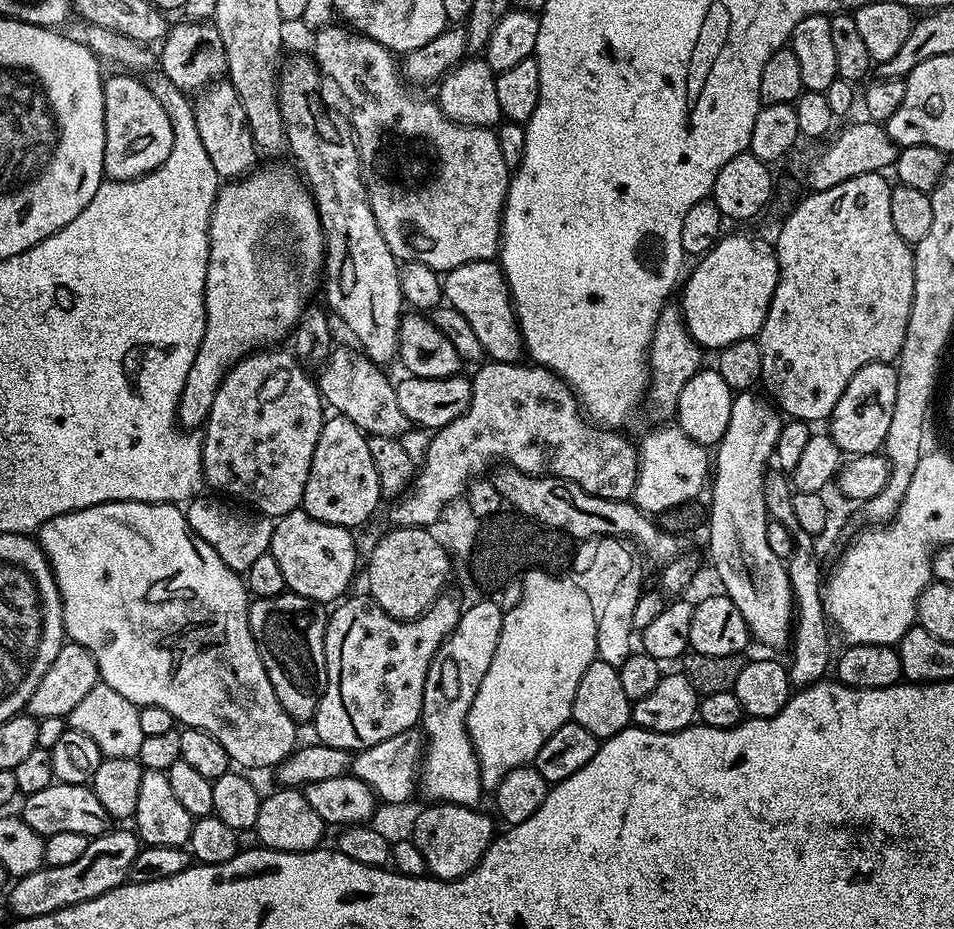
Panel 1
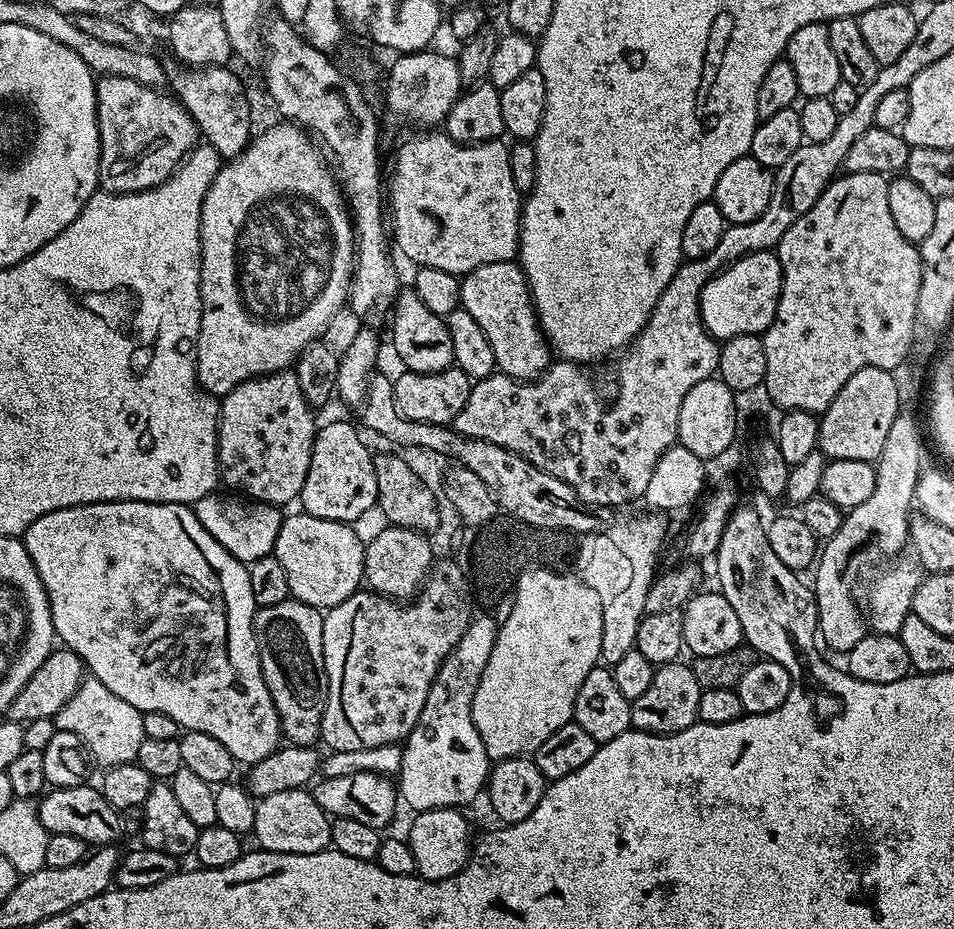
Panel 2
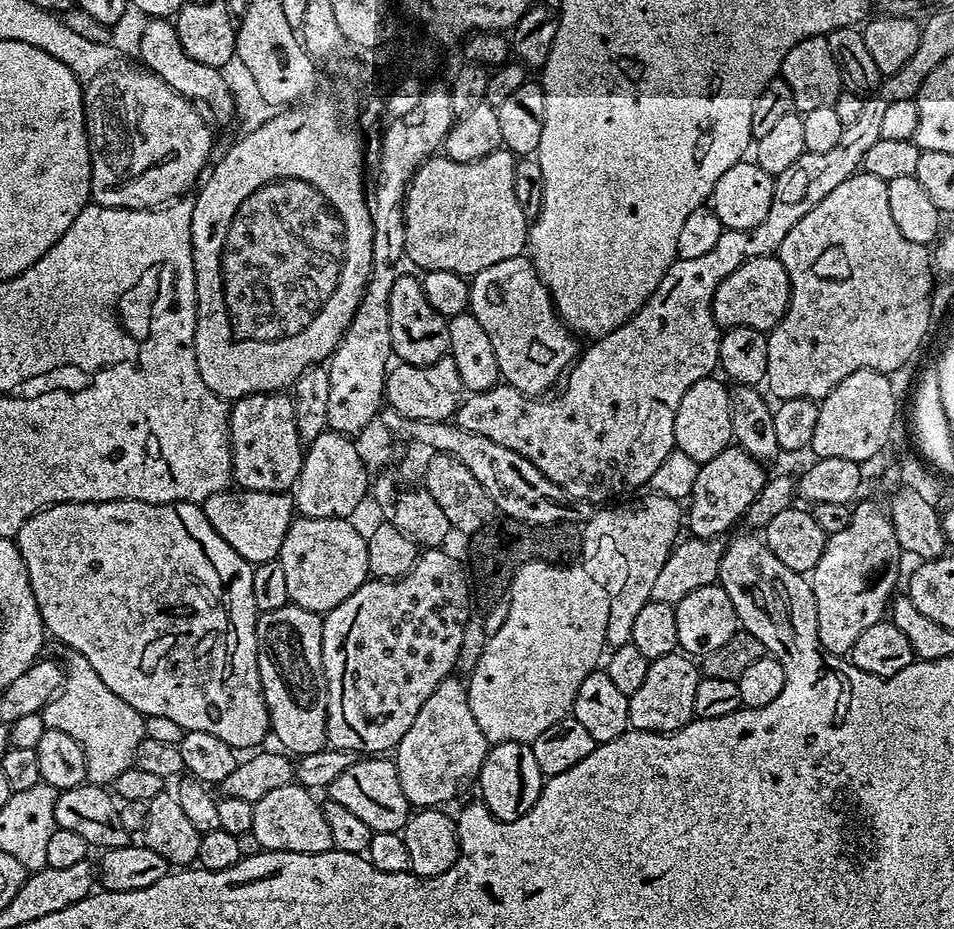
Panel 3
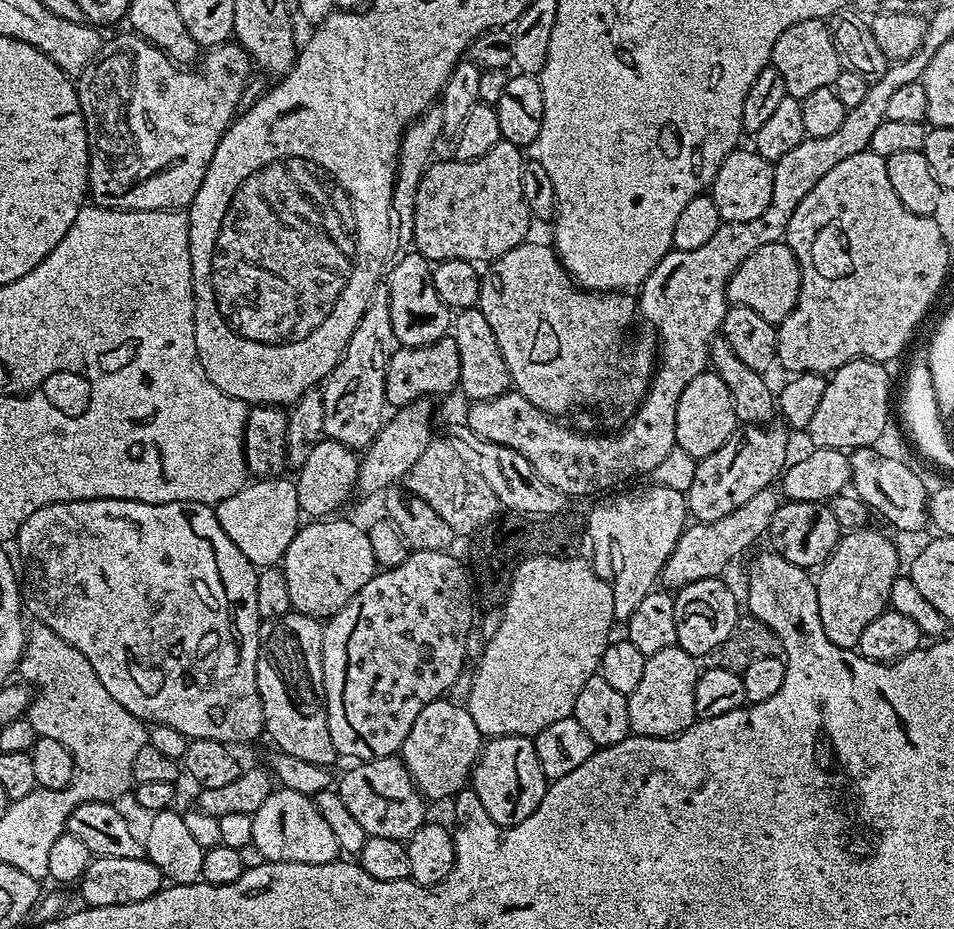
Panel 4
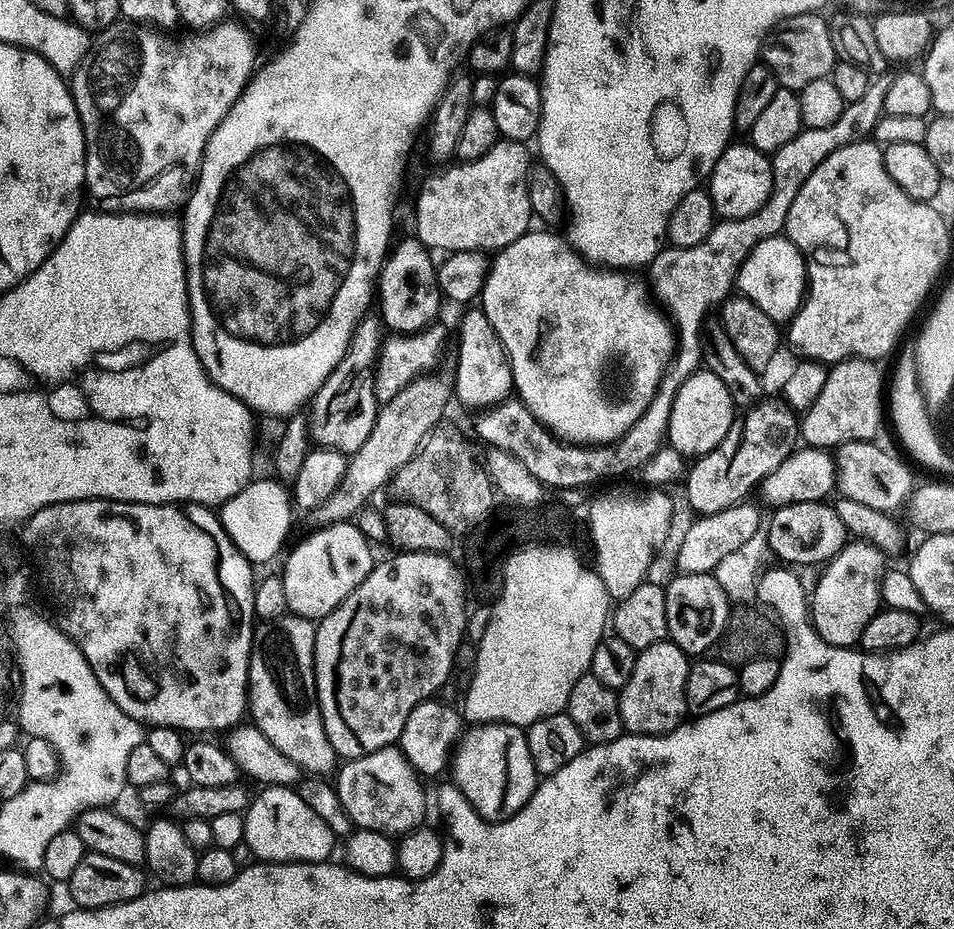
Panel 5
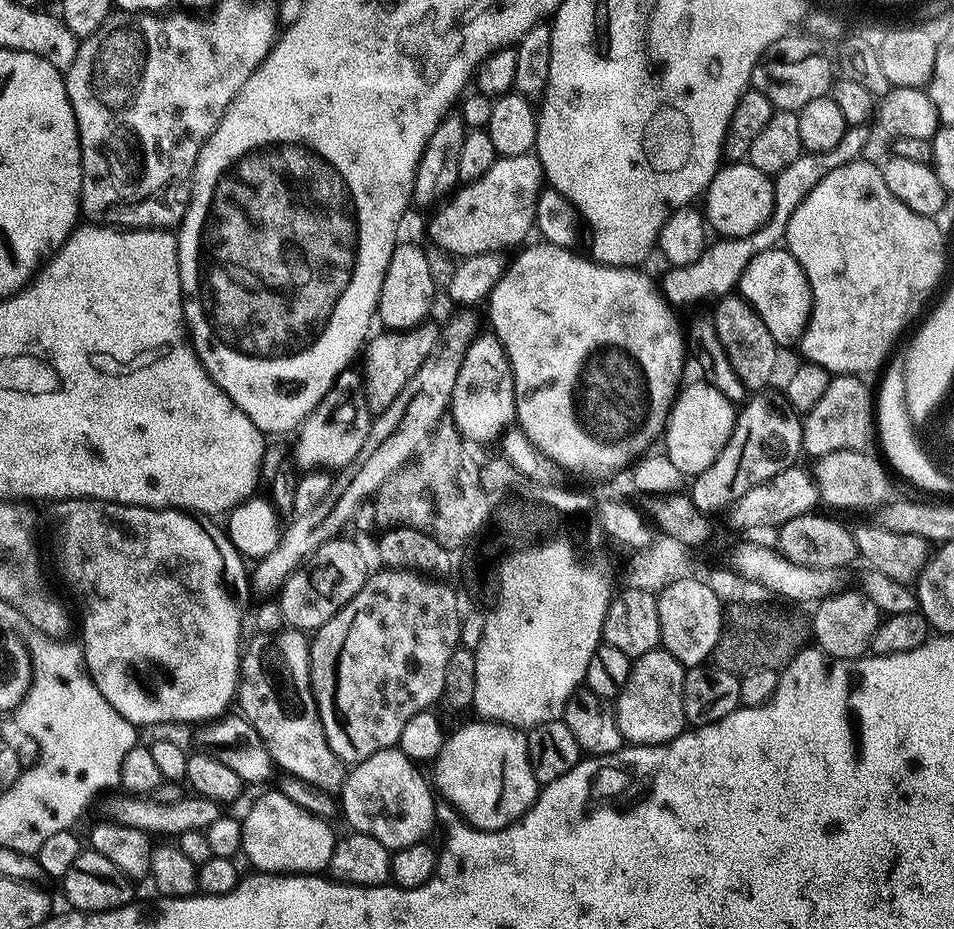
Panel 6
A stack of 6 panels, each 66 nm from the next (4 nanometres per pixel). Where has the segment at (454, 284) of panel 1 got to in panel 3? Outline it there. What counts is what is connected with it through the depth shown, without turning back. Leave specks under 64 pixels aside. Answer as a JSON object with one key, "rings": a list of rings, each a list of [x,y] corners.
{"rings":[[[527,255],[506,262],[494,262],[494,266],[471,277],[469,305],[472,316],[478,318],[482,330],[486,330],[490,346],[494,346],[494,358],[498,358],[501,377],[519,392],[539,397],[551,389],[548,387],[551,386],[552,380],[559,381],[565,375],[565,369],[573,363],[577,355],[578,344],[567,341],[569,329],[560,317],[554,314],[554,305],[552,297],[548,295],[548,288],[536,272],[536,265],[529,262]]]}

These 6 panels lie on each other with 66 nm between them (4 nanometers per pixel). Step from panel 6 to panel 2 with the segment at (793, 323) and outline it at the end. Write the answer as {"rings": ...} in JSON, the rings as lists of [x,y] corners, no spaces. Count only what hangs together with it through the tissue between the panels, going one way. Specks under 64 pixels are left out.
{"rings":[[[775,251],[751,252],[726,268],[720,269],[700,295],[700,313],[704,329],[717,342],[734,338],[738,334],[763,334],[774,322],[782,290],[780,257]]]}

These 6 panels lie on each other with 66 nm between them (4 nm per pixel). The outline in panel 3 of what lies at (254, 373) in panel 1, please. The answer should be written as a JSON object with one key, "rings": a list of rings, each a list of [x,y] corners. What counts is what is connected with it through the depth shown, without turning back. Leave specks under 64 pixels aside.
{"rings":[[[259,392],[235,401],[228,413],[228,438],[232,441],[232,479],[237,489],[277,494],[295,489],[306,448],[300,442],[291,395]]]}

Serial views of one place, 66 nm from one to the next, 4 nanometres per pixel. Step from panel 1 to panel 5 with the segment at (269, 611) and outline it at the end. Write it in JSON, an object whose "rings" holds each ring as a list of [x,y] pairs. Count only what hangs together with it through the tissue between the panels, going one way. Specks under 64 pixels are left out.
{"rings":[[[283,615],[279,620],[257,627],[248,659],[248,707],[251,723],[290,762],[316,778],[328,778],[337,771],[338,757],[326,734],[320,704],[316,701],[316,671],[314,670],[314,642],[316,624],[301,616]]]}

